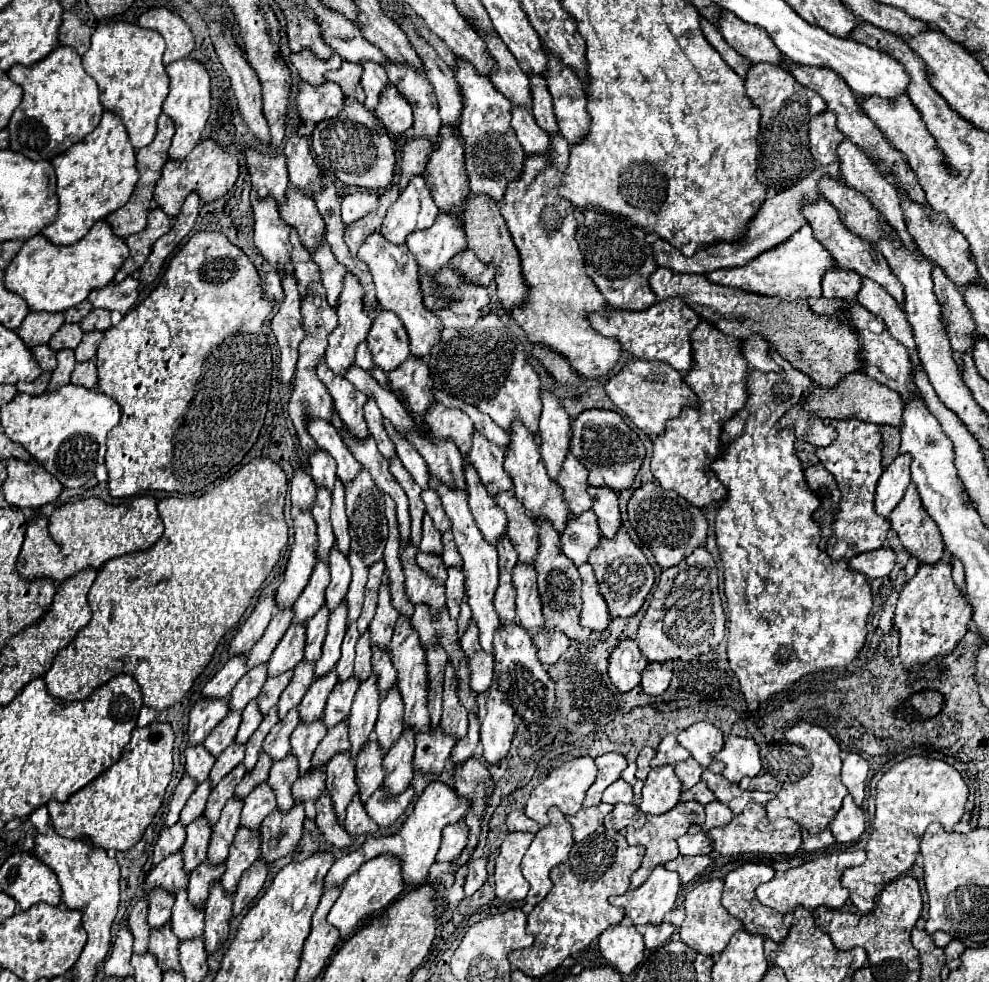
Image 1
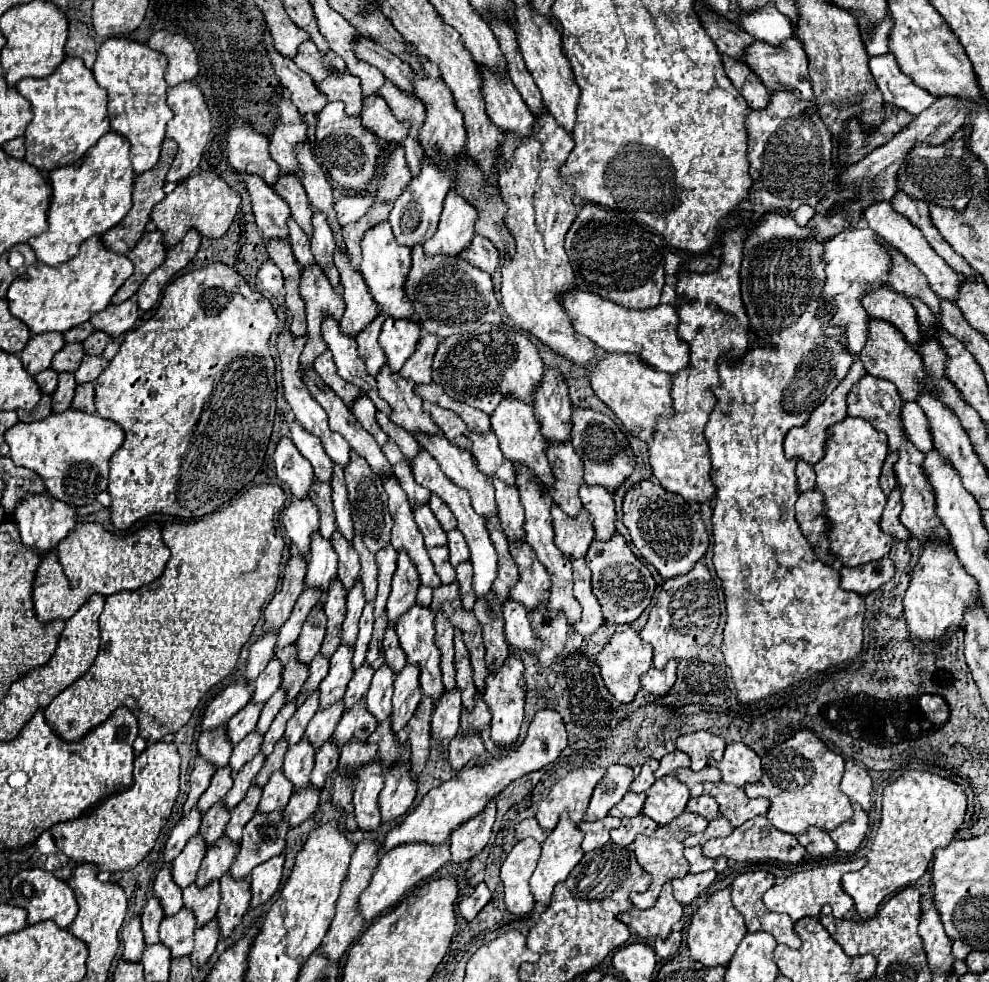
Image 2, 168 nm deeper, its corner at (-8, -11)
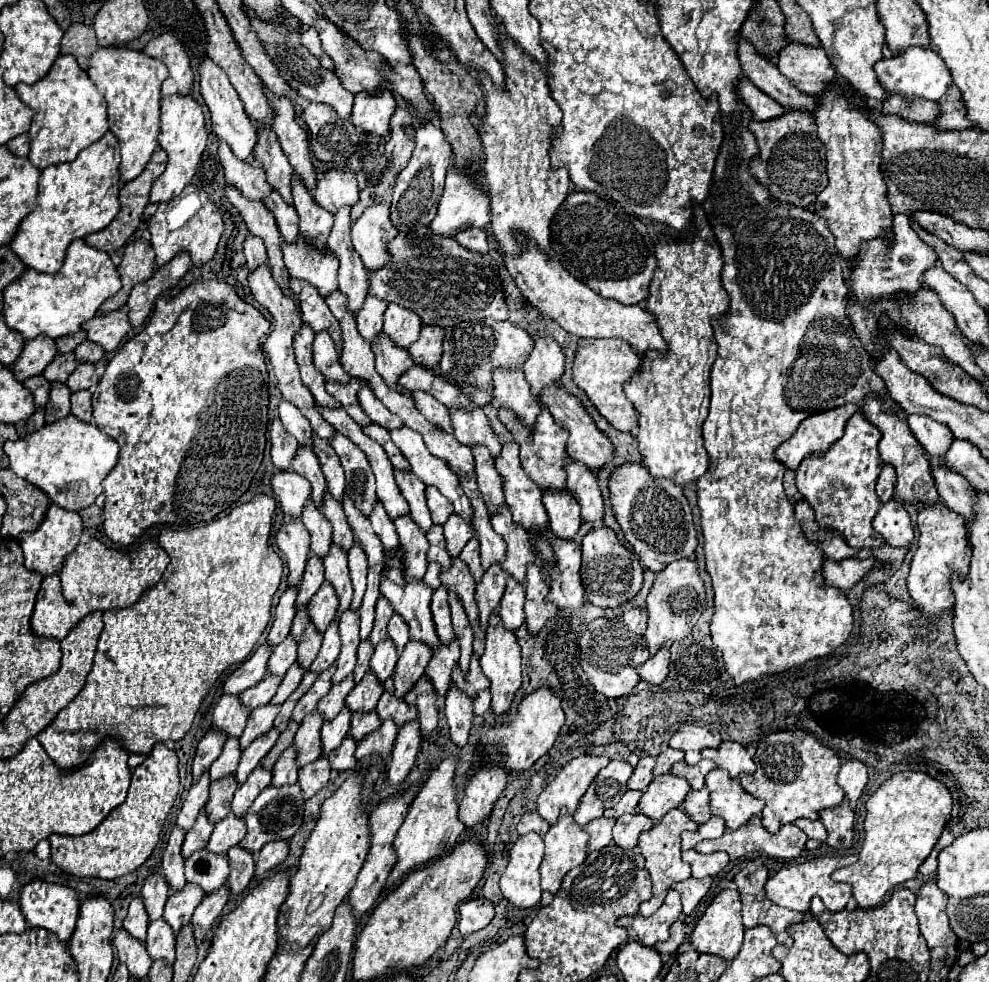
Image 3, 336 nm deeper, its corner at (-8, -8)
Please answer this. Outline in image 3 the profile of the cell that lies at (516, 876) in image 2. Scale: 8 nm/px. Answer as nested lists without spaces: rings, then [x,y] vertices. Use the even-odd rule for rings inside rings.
[[[527,833],[517,839],[511,849],[511,859],[501,875],[501,893],[515,907],[527,909],[541,899],[539,865],[543,861],[545,845],[537,833]]]

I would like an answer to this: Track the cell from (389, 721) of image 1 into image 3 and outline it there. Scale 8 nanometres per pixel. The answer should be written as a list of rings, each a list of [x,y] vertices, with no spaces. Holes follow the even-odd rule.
[[[409,641],[405,645],[405,651],[399,655],[399,661],[395,665],[395,695],[403,697],[407,691],[417,683],[417,679],[425,673],[425,667],[429,663],[429,655],[433,655],[431,647],[421,641]]]

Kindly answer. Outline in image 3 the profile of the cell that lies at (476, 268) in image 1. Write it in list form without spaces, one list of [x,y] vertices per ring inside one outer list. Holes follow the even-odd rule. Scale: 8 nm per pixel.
[[[471,227],[471,229],[459,231],[459,233],[455,235],[455,239],[457,239],[457,243],[461,243],[463,247],[473,249],[473,251],[477,251],[477,253],[487,253],[487,251],[489,251],[489,243],[487,243],[487,233],[485,233],[485,229],[475,229],[475,227]]]

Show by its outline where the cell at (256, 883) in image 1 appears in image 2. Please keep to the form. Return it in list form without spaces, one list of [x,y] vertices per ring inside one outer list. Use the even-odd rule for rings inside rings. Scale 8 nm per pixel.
[[[275,856],[265,864],[259,864],[253,872],[251,872],[251,908],[257,908],[261,904],[265,904],[279,888],[281,882],[281,872],[283,872],[283,862],[285,856]]]

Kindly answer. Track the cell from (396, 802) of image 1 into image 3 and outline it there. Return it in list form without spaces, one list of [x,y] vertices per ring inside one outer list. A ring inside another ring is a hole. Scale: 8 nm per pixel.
[[[417,719],[407,721],[399,729],[397,739],[395,739],[395,747],[393,747],[393,753],[391,753],[391,761],[389,761],[389,767],[387,767],[391,785],[399,785],[407,777],[407,773],[411,771],[411,767],[415,763],[421,741],[423,739],[421,739],[421,729],[419,729]]]

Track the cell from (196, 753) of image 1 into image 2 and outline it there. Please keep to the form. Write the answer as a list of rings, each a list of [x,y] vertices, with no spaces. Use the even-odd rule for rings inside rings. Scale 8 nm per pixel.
[[[221,726],[221,730],[209,730],[209,732],[201,734],[197,740],[197,750],[199,750],[199,756],[205,758],[215,770],[225,768],[231,752],[233,752],[229,742],[225,742],[223,726]]]

